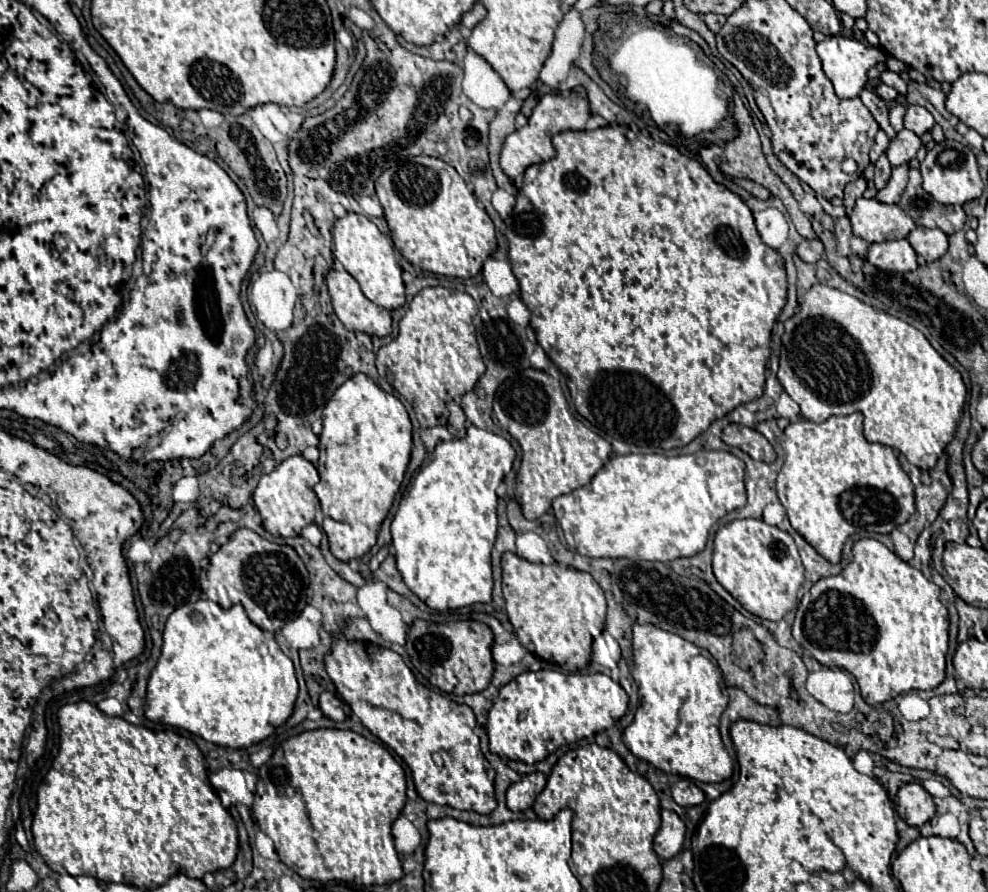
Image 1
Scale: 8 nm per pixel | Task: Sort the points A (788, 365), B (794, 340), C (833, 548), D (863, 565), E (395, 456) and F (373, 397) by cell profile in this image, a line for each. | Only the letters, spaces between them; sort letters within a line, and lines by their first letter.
A B
C
D
E F

